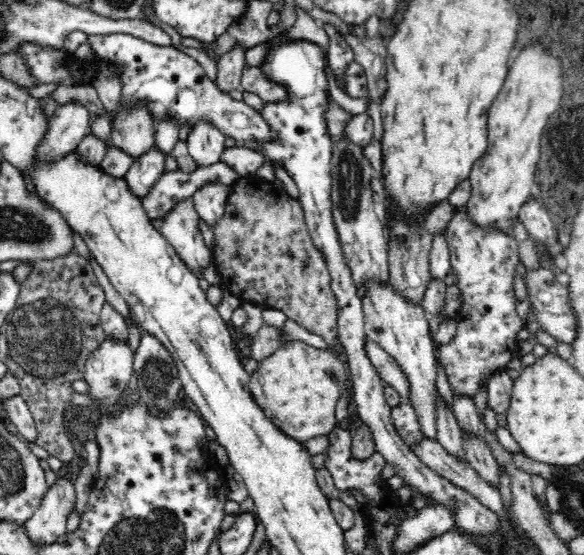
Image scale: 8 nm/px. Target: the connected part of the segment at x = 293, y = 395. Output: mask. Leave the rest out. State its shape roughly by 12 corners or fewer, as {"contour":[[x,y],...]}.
{"contour":[[295,341],[248,386],[263,415],[304,443],[338,426],[349,378],[333,350]]}

